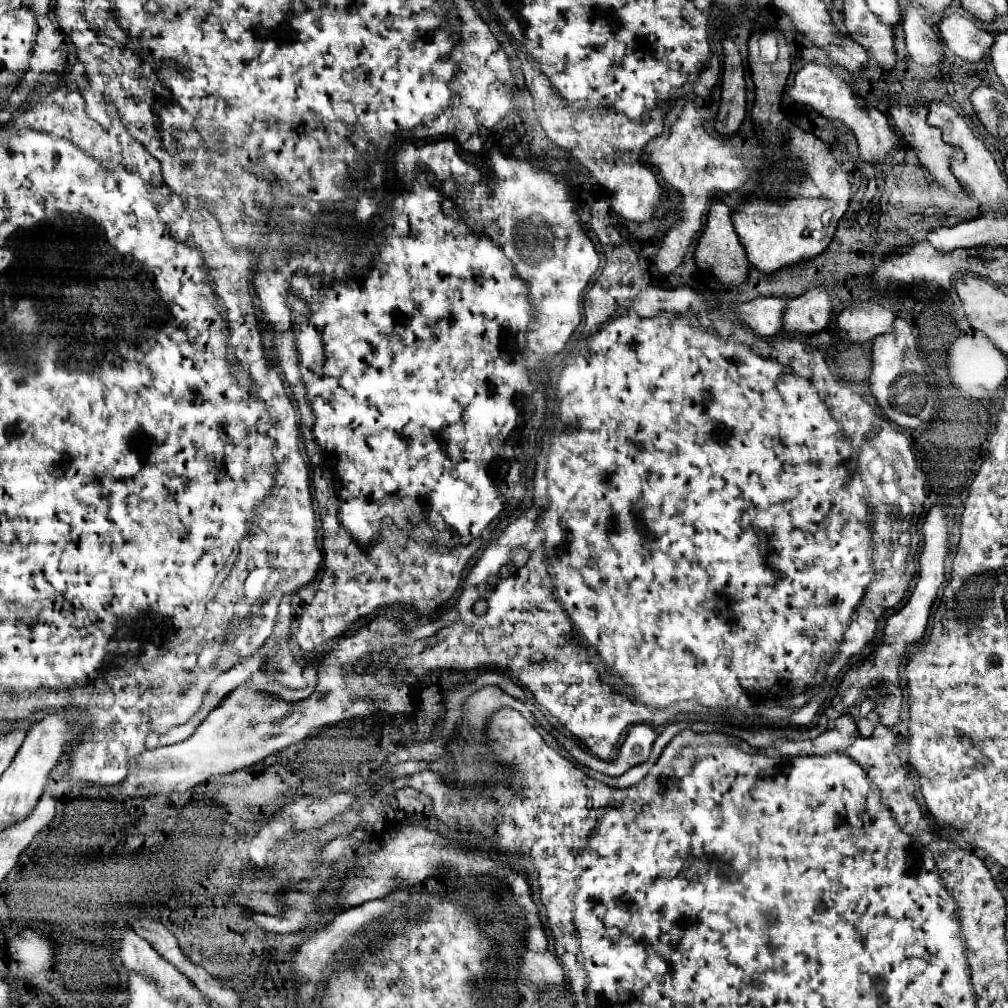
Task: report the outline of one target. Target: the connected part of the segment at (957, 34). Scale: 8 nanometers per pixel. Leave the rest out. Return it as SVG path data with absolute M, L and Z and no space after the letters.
M954 12L950 16L944 16L938 28L940 28L942 40L946 42L946 46L956 56L960 56L962 60L968 60L968 62L982 60L994 44L994 36L990 36L986 30L982 30L978 26L978 22L974 18L970 18L970 14L966 14L966 12L962 12L962 14Z

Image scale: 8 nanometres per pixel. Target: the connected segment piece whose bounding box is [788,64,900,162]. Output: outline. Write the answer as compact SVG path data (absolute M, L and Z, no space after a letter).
M808 64L808 66L804 66L796 74L794 86L788 88L788 96L792 100L796 100L798 104L806 104L806 106L814 108L816 112L824 114L826 118L838 118L844 124L848 124L852 128L858 144L860 144L860 154L868 162L884 162L886 156L900 144L894 128L890 126L890 122L886 118L886 114L878 112L866 100L858 98L854 86L848 84L846 80L838 78L832 72L832 68L826 68L826 66L820 66L820 64Z

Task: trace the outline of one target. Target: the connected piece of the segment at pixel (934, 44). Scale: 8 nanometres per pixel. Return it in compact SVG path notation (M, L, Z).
M910 4L904 12L902 20L904 36L906 36L906 48L912 60L924 68L930 68L934 64L940 64L944 58L944 50L940 44L938 34L934 28L926 22L924 12L918 4Z

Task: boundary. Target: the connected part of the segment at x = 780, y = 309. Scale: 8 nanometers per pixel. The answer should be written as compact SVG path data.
M762 296L746 304L738 304L734 312L744 326L752 328L762 338L770 338L770 336L776 336L782 328L786 302L788 302L786 298Z

